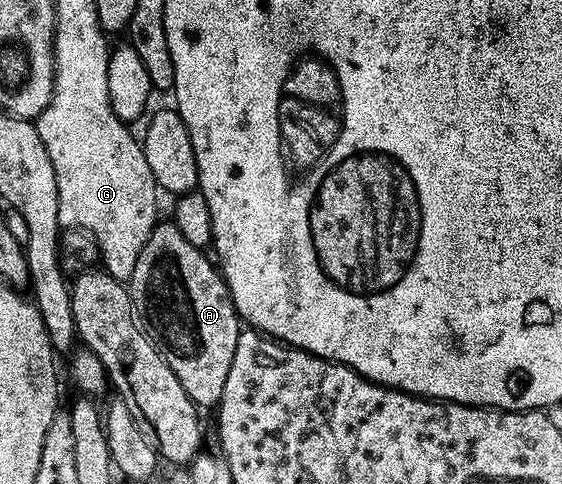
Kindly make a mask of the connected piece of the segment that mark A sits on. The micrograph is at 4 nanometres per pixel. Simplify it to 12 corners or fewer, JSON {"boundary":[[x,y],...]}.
{"boundary":[[163,221],[128,289],[195,406],[222,398],[240,319]]}

